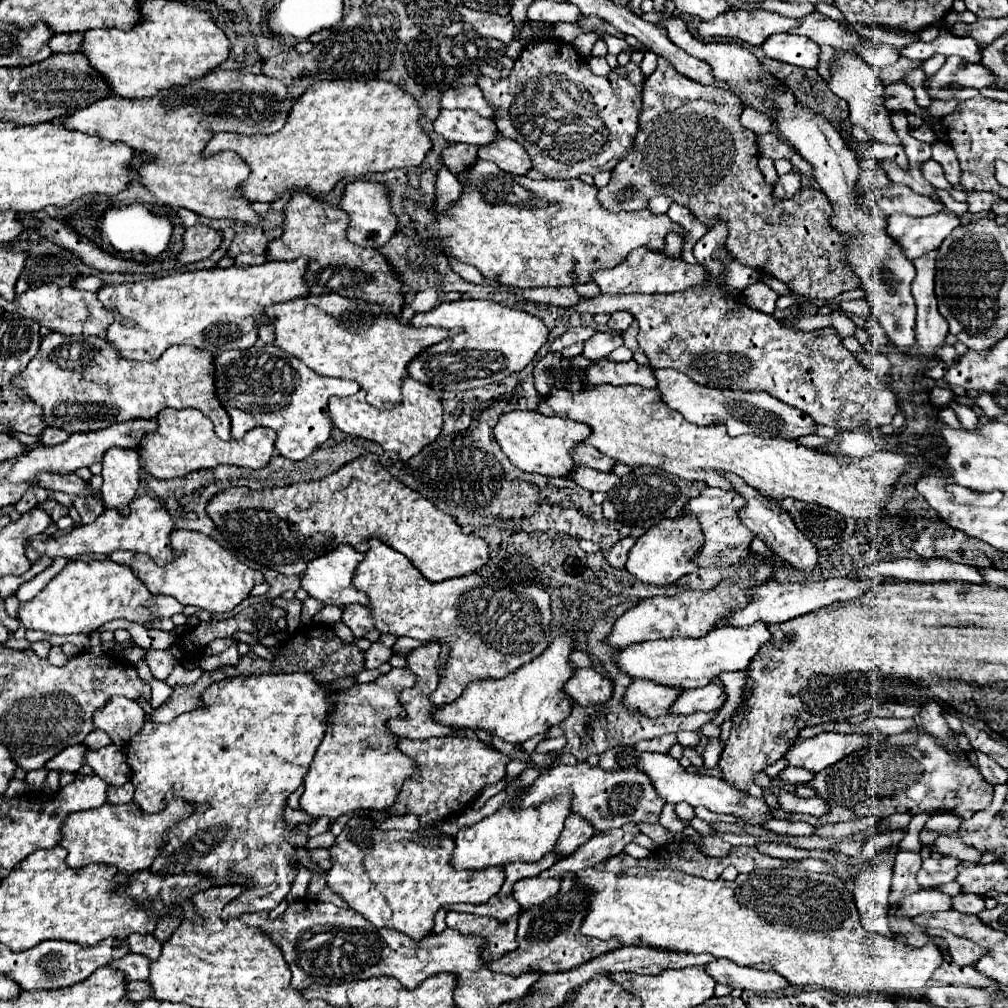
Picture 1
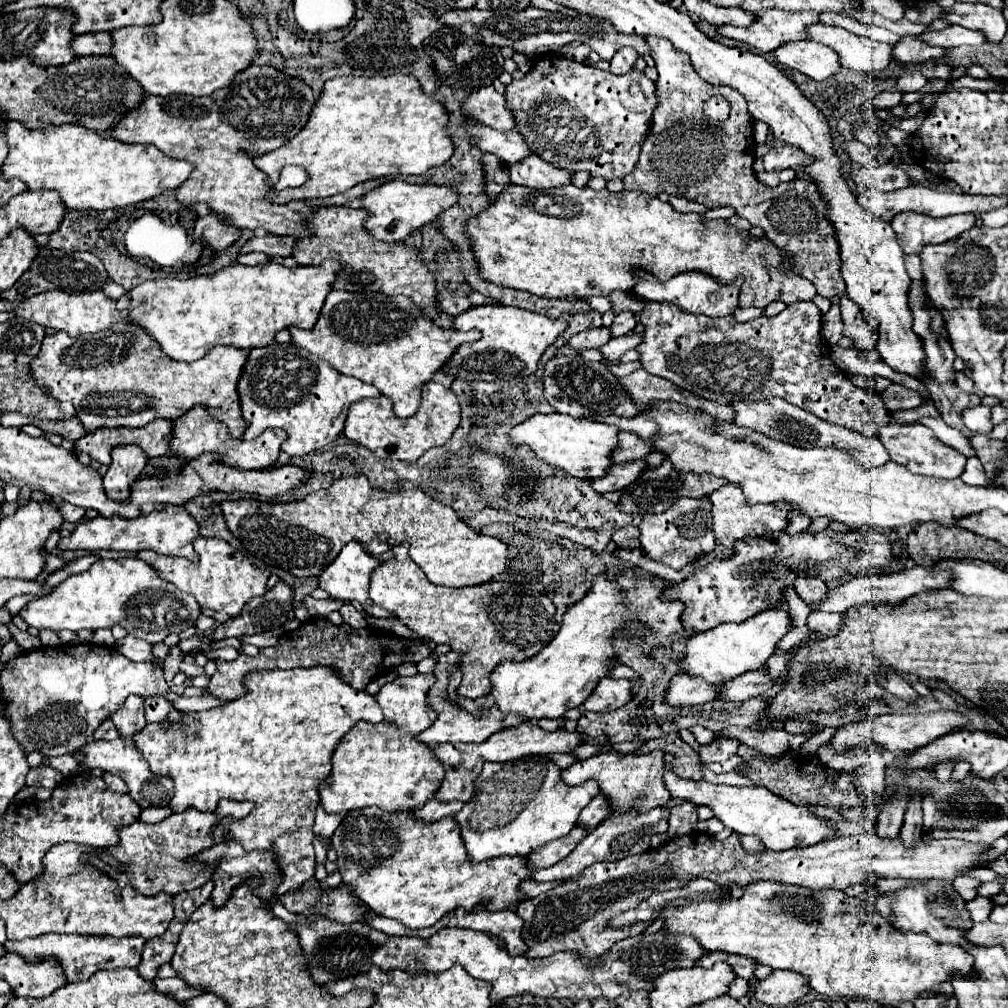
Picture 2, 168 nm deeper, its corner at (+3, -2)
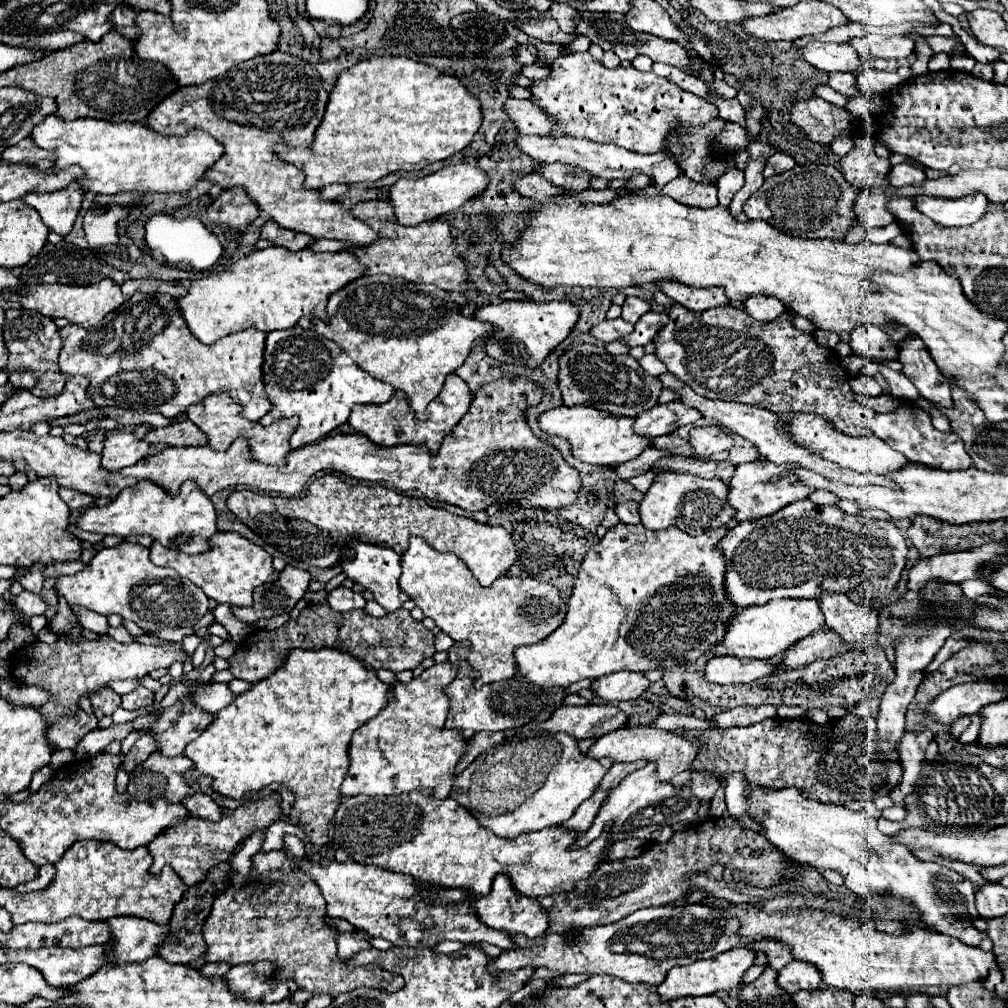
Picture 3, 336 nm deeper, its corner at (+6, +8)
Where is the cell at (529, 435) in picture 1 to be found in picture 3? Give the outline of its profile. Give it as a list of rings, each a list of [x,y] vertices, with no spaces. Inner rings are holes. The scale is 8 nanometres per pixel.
[[[560,406],[554,410],[546,410],[538,418],[538,426],[546,434],[564,438],[570,444],[574,458],[578,458],[580,462],[598,464],[598,466],[616,466],[616,464],[628,462],[636,458],[646,446],[652,444],[650,440],[640,440],[640,436],[632,432],[632,418],[616,416],[616,414],[602,412],[588,406],[572,406],[572,408]]]

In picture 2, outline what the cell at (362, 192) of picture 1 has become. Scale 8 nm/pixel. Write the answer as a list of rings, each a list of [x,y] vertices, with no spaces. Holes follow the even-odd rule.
[[[391,180],[375,190],[371,190],[367,196],[361,198],[363,208],[369,212],[369,218],[365,220],[367,230],[373,238],[383,242],[401,242],[415,230],[423,228],[425,224],[439,218],[439,214],[459,200],[457,190],[447,186],[435,186],[435,184],[409,184],[405,180]]]

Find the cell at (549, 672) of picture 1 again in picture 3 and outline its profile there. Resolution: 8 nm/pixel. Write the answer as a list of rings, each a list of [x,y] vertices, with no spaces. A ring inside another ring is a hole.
[[[618,524],[612,530],[606,532],[604,540],[600,540],[584,558],[580,570],[578,570],[578,580],[572,588],[570,600],[568,600],[568,612],[564,622],[560,624],[560,628],[556,628],[550,636],[546,636],[542,642],[530,644],[530,646],[518,646],[514,650],[514,662],[516,662],[516,672],[522,680],[528,680],[530,684],[536,684],[540,688],[568,688],[570,684],[578,682],[578,680],[598,680],[606,674],[618,672],[618,670],[634,670],[634,672],[646,672],[646,670],[656,670],[656,668],[668,668],[668,666],[676,666],[676,664],[684,664],[684,662],[692,662],[698,656],[702,656],[710,646],[716,644],[716,640],[720,640],[720,632],[724,632],[724,620],[728,620],[728,616],[734,614],[736,608],[732,608],[732,604],[728,604],[726,596],[724,596],[724,558],[720,556],[720,552],[716,552],[716,544],[720,542],[720,538],[728,532],[726,526],[708,530],[700,536],[690,536],[678,528],[666,528],[666,530],[646,530],[642,524],[638,526],[626,526],[626,524]]]

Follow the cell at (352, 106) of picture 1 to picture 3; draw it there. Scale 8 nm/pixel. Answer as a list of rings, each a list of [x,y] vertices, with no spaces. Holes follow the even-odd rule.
[[[372,56],[344,70],[326,104],[324,118],[316,128],[314,140],[306,148],[276,144],[274,152],[280,160],[296,164],[304,170],[304,188],[322,188],[328,184],[360,184],[376,182],[378,178],[398,170],[422,170],[424,166],[446,160],[464,150],[480,128],[480,102],[466,92],[460,80],[432,66],[414,62],[402,56]]]

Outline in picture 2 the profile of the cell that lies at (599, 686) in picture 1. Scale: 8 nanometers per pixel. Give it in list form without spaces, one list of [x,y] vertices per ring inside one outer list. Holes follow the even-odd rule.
[[[603,678],[595,692],[585,700],[583,708],[589,712],[611,712],[625,706],[633,698],[629,680],[613,680]]]

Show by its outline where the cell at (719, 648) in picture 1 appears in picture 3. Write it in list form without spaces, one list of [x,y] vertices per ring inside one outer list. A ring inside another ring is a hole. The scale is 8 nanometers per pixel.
[[[814,598],[810,600],[772,600],[764,606],[748,606],[746,610],[736,612],[726,624],[726,634],[720,646],[728,648],[728,654],[734,658],[752,658],[752,660],[772,660],[780,656],[796,640],[812,634],[824,624],[824,616]]]

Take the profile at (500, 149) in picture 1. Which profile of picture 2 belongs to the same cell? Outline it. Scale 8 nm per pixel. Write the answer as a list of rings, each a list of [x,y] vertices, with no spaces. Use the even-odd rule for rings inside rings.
[[[537,154],[529,156],[527,160],[509,166],[511,182],[517,186],[527,188],[539,188],[547,190],[553,186],[567,186],[573,182],[573,172],[557,168],[545,160],[541,160]]]

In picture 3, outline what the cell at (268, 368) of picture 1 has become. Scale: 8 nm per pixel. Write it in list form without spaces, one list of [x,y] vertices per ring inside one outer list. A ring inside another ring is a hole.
[[[300,326],[276,330],[266,336],[262,382],[266,396],[272,402],[270,412],[260,418],[262,426],[280,418],[300,418],[300,424],[290,438],[292,450],[318,442],[344,424],[354,404],[384,404],[394,394],[390,384],[384,384],[360,370],[332,340],[318,336],[314,330],[302,330]]]

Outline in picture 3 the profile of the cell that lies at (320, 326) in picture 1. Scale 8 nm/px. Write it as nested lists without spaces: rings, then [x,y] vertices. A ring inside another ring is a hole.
[[[362,276],[360,280],[352,280],[338,292],[330,294],[326,312],[328,320],[320,324],[312,322],[312,328],[320,336],[336,342],[364,372],[386,384],[392,384],[396,390],[402,390],[408,396],[410,408],[416,412],[424,412],[430,400],[438,396],[444,378],[462,366],[470,354],[472,342],[478,336],[492,332],[490,324],[460,316],[448,292],[440,292],[440,288],[432,288],[430,284],[408,284],[406,280],[392,276]]]

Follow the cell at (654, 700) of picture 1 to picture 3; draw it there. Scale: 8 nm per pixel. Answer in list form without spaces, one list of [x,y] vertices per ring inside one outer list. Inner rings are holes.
[[[732,656],[712,658],[704,666],[704,680],[714,684],[746,684],[776,672],[776,664],[768,660],[736,660]]]

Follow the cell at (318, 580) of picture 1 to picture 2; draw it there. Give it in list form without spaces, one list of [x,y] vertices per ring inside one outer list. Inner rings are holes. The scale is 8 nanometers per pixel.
[[[349,542],[349,544],[345,544],[343,546],[343,550],[339,552],[339,556],[331,562],[331,566],[327,566],[325,570],[323,570],[323,574],[319,576],[319,586],[323,588],[323,590],[327,590],[329,594],[331,594],[331,598],[339,598],[339,600],[343,600],[343,602],[359,602],[369,614],[373,614],[373,616],[379,616],[379,618],[393,618],[395,614],[391,614],[389,610],[383,610],[381,606],[377,606],[377,604],[373,604],[371,602],[371,598],[369,598],[369,578],[371,578],[371,572],[379,566],[381,562],[375,558],[375,556],[371,556],[365,548],[363,548],[363,544],[359,544],[359,542]]]

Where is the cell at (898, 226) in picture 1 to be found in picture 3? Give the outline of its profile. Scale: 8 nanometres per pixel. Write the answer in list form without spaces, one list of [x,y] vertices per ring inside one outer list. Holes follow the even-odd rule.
[[[980,194],[956,198],[956,200],[932,200],[930,196],[916,196],[914,208],[932,218],[940,226],[970,226],[986,212],[988,200]]]

